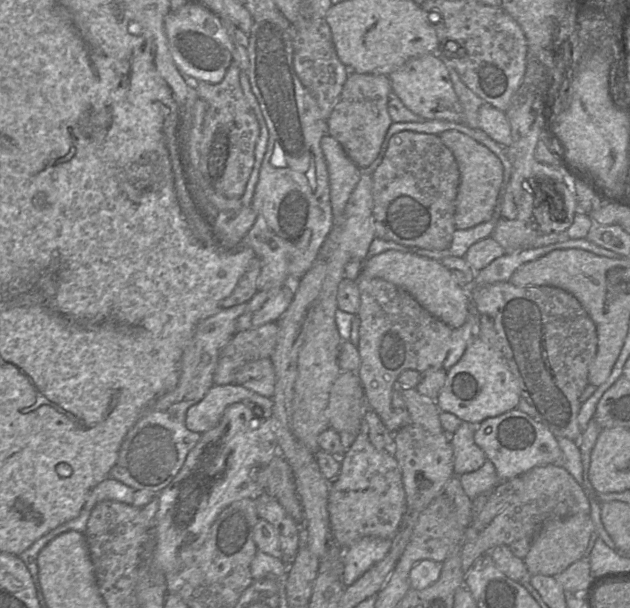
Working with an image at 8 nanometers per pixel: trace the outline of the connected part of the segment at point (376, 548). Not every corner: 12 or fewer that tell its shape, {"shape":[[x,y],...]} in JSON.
{"shape":[[364,537],[344,553],[353,585],[390,551],[392,540]]}

